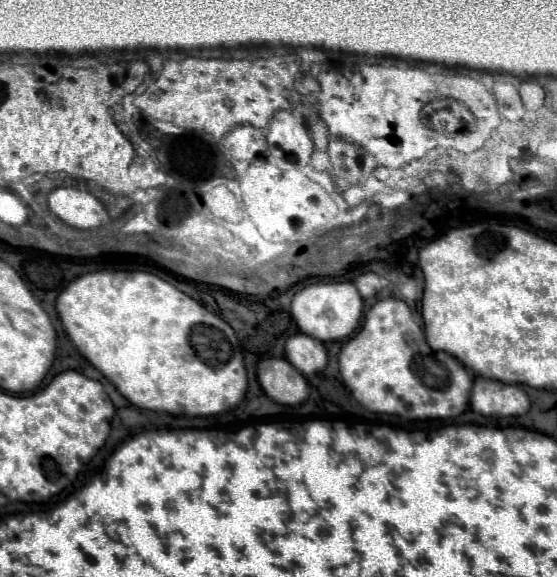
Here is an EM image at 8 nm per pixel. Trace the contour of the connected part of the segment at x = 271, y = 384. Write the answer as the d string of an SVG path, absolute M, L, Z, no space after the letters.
M265 359L257 367L259 383L275 403L299 405L307 399L309 385L305 377L285 359Z

